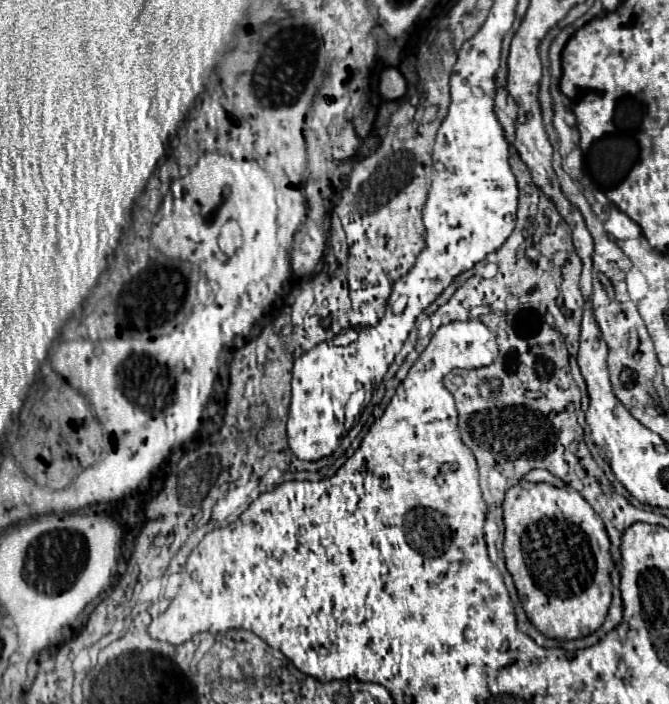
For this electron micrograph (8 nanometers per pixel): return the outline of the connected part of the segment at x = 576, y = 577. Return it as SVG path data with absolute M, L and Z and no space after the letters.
M533 469L507 491L503 501L503 521L505 563L529 621L549 639L579 639L585 633L597 631L611 605L613 559L609 535L593 507L559 477L545 469Z

